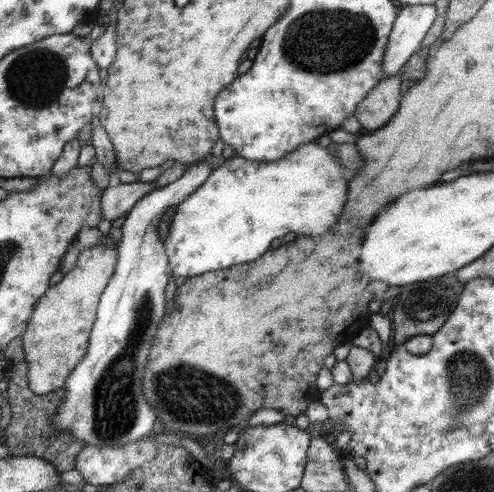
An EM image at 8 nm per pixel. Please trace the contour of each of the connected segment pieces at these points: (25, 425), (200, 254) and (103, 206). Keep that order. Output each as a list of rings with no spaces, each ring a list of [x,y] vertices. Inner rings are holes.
[[[22,361],[18,364],[8,364],[3,376],[3,380],[8,382],[5,396],[9,399],[13,412],[10,425],[8,425],[6,433],[4,432],[4,440],[8,443],[10,454],[11,456],[26,455],[46,459],[60,473],[74,470],[78,452],[87,444],[84,441],[79,441],[72,433],[55,427],[51,423],[53,420],[50,419],[59,413],[65,401],[67,390],[62,387],[46,395],[37,395],[30,390],[28,373],[29,364]]]
[[[316,141],[299,146],[278,160],[259,163],[233,156],[221,167],[214,169],[200,189],[177,206],[168,239],[164,241],[174,277],[190,278],[231,269],[232,266],[256,260],[270,248],[272,240],[282,238],[290,232],[297,236],[322,236],[336,225],[343,214],[348,196],[348,182],[342,176],[338,160]]]
[[[136,181],[133,183],[115,182],[110,184],[102,194],[102,202],[100,202],[100,211],[103,212],[102,221],[108,221],[108,225],[116,221],[122,216],[128,215],[133,206],[138,203],[140,198],[144,198],[146,194],[150,194],[152,190],[156,190],[153,182],[145,183],[144,181]]]

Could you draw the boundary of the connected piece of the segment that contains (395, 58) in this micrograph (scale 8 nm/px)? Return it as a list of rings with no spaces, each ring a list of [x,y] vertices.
[[[434,4],[403,6],[389,37],[383,65],[385,78],[400,72],[410,56],[421,48],[421,42],[437,16]]]

